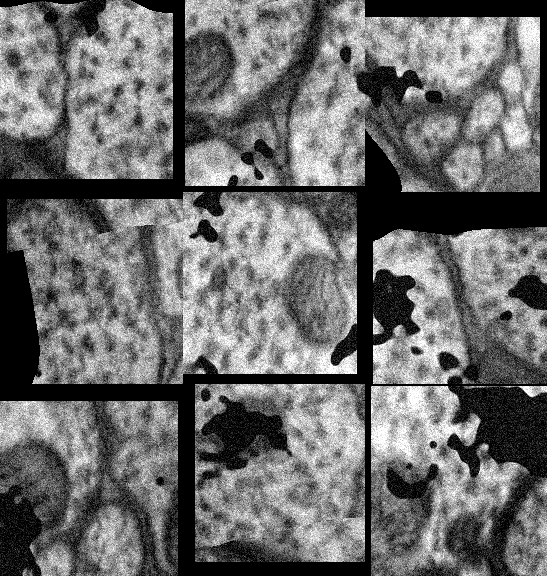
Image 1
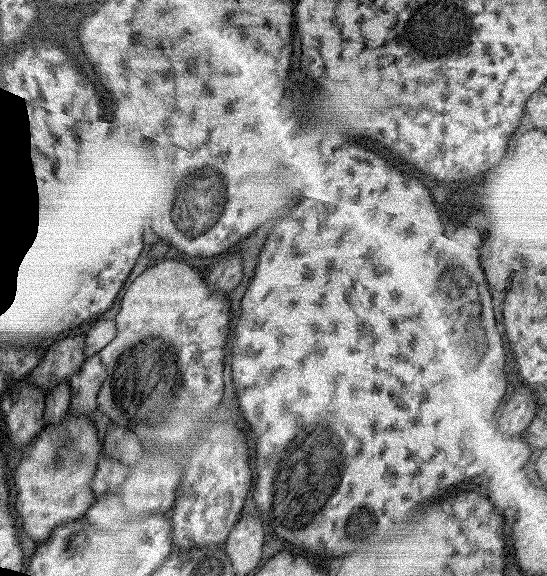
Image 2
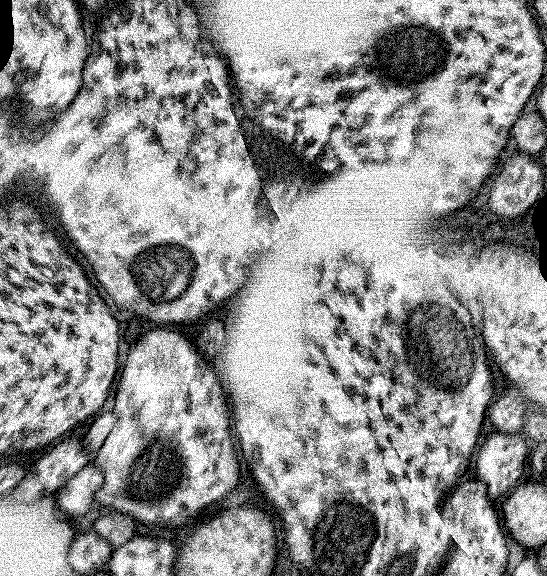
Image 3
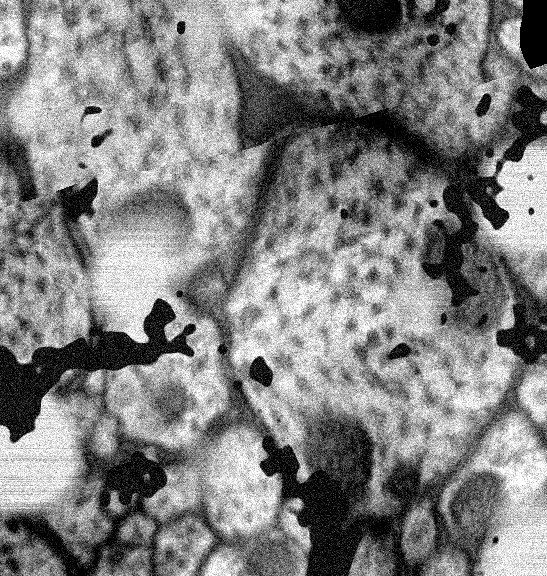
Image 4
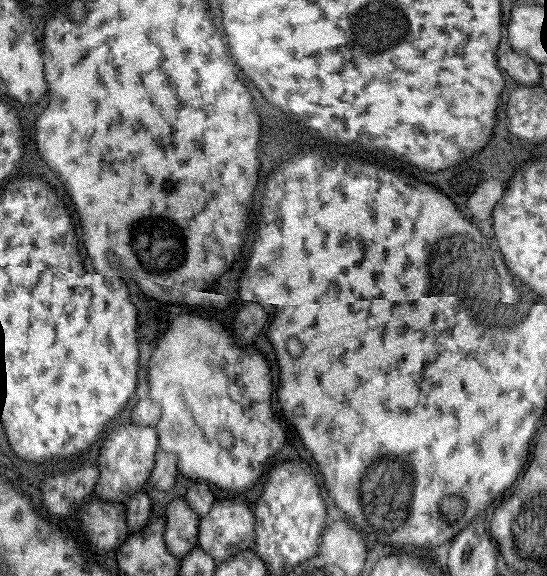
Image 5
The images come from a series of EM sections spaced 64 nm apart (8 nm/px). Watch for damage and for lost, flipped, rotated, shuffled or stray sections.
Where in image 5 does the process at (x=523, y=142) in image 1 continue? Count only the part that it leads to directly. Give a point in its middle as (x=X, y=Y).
(x=164, y=478)

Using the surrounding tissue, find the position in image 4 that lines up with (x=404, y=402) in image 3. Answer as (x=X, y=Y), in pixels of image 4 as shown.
(x=419, y=331)

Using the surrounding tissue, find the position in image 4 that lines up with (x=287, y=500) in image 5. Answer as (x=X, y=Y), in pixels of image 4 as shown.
(x=240, y=469)

